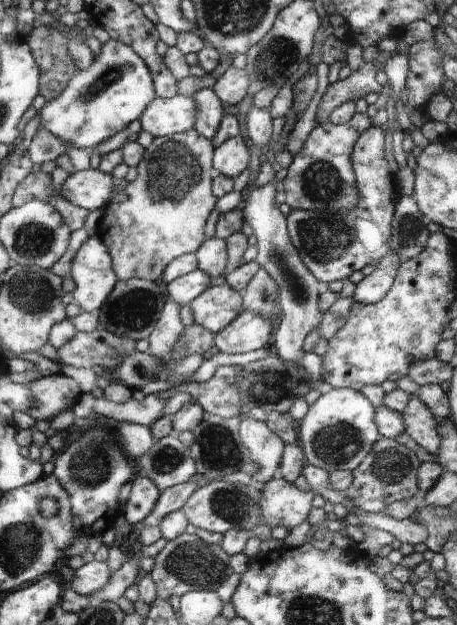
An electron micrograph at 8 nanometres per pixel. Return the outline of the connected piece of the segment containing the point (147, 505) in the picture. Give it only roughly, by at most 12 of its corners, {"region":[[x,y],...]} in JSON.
{"region":[[142,474],[122,515],[137,525],[154,511],[161,490]]}

